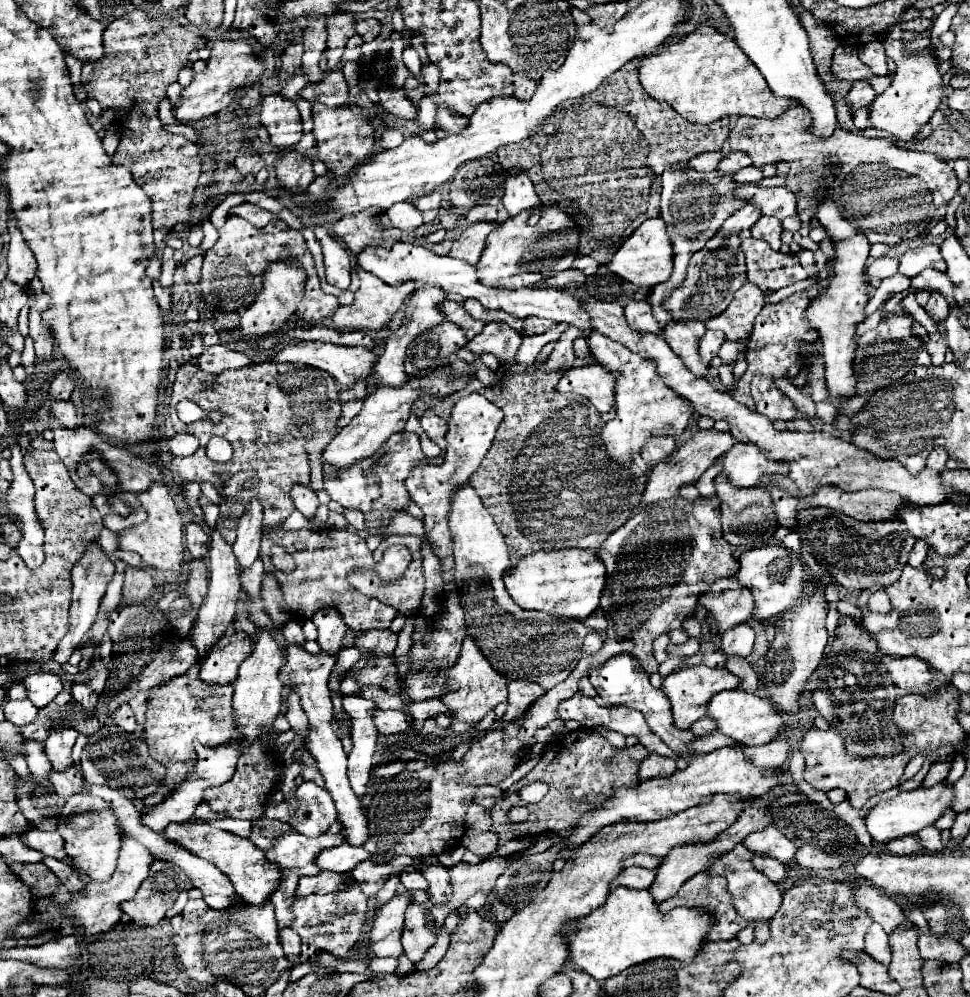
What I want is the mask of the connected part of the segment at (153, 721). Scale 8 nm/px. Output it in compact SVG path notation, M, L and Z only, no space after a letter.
M180 675L150 691L144 739L150 755L166 767L164 783L170 789L178 787L182 779L186 779L186 773L196 765L196 743L216 747L232 739L236 731L232 721L232 689L232 685L208 685L202 683L202 679Z

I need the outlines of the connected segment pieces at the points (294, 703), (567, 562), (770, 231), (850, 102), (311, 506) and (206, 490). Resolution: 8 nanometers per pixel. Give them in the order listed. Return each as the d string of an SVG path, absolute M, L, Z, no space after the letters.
M292 691L290 697L288 697L288 713L286 713L286 719L288 719L290 727L292 727L302 739L306 739L308 719L306 719L304 709L300 707L300 697L298 697L294 691Z
M590 549L538 551L524 557L510 573L506 573L504 583L510 597L522 609L582 621L600 607L600 595L606 583L606 567L602 561L598 561L598 553Z
M760 217L758 223L752 227L752 237L766 241L772 249L780 249L780 235L782 235L782 223L774 217Z
M854 81L852 91L846 95L846 105L850 107L850 113L856 113L862 107L868 107L874 101L876 93L866 81Z
M294 485L290 491L290 497L292 497L296 509L304 517L312 517L320 505L317 492L310 487L304 487L304 485Z
M203 482L200 484L202 495L208 502L220 505L222 502L222 497L219 495L214 486L208 482Z

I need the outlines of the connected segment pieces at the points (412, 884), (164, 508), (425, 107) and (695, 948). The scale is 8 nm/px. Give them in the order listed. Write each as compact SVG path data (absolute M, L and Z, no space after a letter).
M406 867L406 869L400 873L400 881L402 881L402 885L404 885L406 889L422 889L422 891L428 889L428 883L426 883L422 871L416 869L416 867Z
M152 483L152 487L148 491L140 493L140 503L148 511L148 519L146 519L146 523L142 523L138 527L130 527L130 529L122 531L118 535L120 547L124 551L138 553L148 567L154 567L154 569L160 569L160 571L172 571L172 573L180 575L182 567L186 563L186 557L184 557L186 547L184 547L184 541L182 541L184 519L178 513L178 507L174 503L170 489L162 483Z
M426 95L422 101L420 101L420 113L418 113L418 125L422 131L430 131L436 127L434 123L434 117L436 117L436 105L432 101L430 95Z
M618 887L618 889L610 891L610 895L602 907L598 907L588 917L576 921L572 927L566 929L566 943L568 943L568 951L570 951L568 959L578 971L586 971L596 981L606 981L632 965L646 963L646 961L652 961L658 957L692 963L694 955L698 955L698 951L702 949L702 943L706 943L706 935L710 933L712 925L714 925L714 913L708 909L678 907L668 913L660 913L658 903L654 901L654 897L650 895L648 889L638 891L638 889Z

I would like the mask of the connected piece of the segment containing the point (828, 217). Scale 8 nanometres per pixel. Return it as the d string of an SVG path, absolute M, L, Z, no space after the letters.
M826 195L818 209L816 215L818 223L826 229L830 243L834 245L836 253L832 259L832 277L828 281L828 285L808 303L804 315L808 319L808 325L812 329L818 331L822 343L824 343L824 379L826 379L826 387L830 397L836 399L850 399L856 393L856 377L854 377L854 353L858 347L858 339L856 339L856 325L864 321L864 309L870 301L870 281L866 279L866 259L870 253L870 243L866 239L866 235L862 235L858 229L854 229L838 211L838 207L834 205L834 201L830 199L830 195Z

